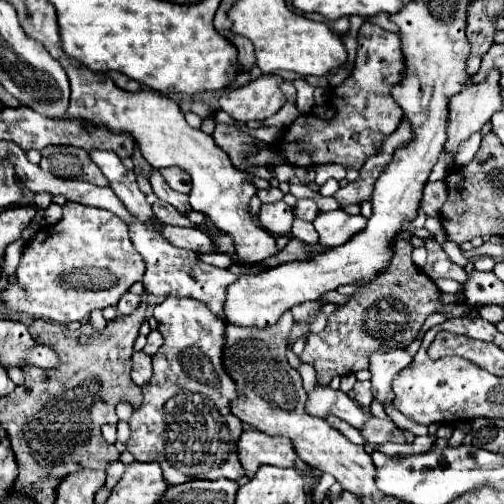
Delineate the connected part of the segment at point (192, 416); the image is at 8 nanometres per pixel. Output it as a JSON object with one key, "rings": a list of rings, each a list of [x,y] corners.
{"rings":[[[165,299],[155,305],[153,317],[159,323],[159,331],[165,339],[161,351],[153,355],[153,377],[147,385],[143,385],[143,405],[133,411],[129,419],[131,437],[127,441],[127,449],[141,463],[157,461],[163,469],[165,481],[169,485],[179,485],[191,479],[239,479],[245,475],[239,459],[237,459],[237,441],[241,435],[241,421],[229,411],[229,401],[237,395],[235,383],[223,369],[223,339],[225,339],[225,323],[217,319],[205,307],[205,303],[197,303],[195,299]]]}

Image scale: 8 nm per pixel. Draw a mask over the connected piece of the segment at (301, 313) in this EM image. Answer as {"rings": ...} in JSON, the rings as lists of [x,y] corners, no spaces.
{"rings":[[[313,301],[313,303],[301,303],[301,305],[295,305],[291,307],[291,313],[293,313],[293,319],[295,321],[305,321],[313,315],[317,315],[321,309],[323,309],[323,301]]]}

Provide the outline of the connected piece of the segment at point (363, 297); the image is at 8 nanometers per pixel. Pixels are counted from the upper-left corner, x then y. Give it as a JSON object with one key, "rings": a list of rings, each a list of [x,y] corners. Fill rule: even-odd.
{"rings":[[[399,239],[393,247],[393,259],[389,267],[377,275],[375,281],[361,287],[353,293],[353,297],[341,305],[337,311],[329,315],[327,327],[321,333],[311,333],[307,337],[307,345],[299,359],[313,365],[317,371],[319,385],[327,387],[329,381],[339,375],[357,373],[361,369],[369,367],[369,355],[377,349],[387,347],[407,347],[419,333],[423,321],[429,313],[443,311],[449,317],[461,317],[467,313],[477,313],[475,309],[469,309],[463,305],[441,305],[439,301],[439,289],[435,283],[411,261],[411,243],[405,239]]]}

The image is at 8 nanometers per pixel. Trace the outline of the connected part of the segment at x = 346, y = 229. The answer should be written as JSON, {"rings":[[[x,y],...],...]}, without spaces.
{"rings":[[[329,211],[329,213],[319,213],[313,221],[315,231],[319,233],[319,245],[323,247],[337,247],[349,241],[355,233],[359,233],[365,225],[367,219],[361,215],[347,215],[345,211]]]}

